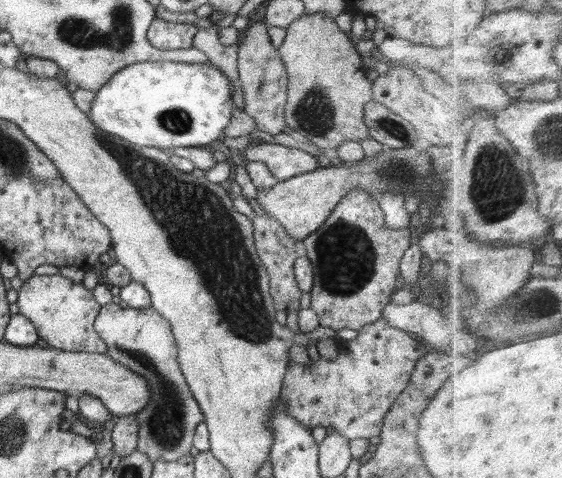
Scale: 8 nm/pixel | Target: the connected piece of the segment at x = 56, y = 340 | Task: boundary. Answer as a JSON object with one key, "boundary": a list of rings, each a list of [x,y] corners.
{"boundary":[[[33,274],[23,282],[16,301],[19,314],[24,315],[36,328],[41,339],[51,348],[105,354],[106,343],[95,331],[94,321],[102,306],[95,301],[92,292],[82,283],[67,279],[64,275]]]}

